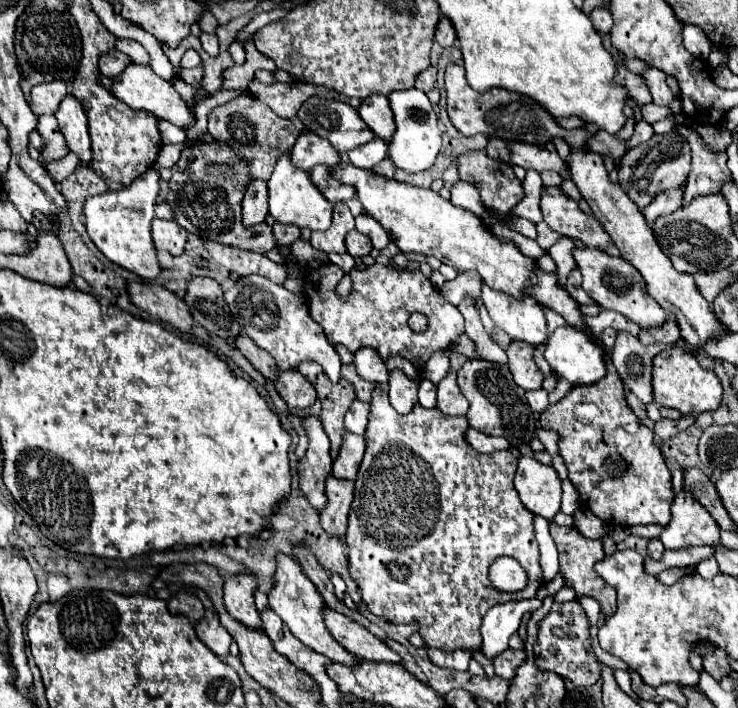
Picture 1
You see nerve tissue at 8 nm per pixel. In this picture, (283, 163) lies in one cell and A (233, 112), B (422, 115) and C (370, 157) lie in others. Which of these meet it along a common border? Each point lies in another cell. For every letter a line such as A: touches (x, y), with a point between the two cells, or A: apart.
A: touches (275, 163)
B: apart
C: apart

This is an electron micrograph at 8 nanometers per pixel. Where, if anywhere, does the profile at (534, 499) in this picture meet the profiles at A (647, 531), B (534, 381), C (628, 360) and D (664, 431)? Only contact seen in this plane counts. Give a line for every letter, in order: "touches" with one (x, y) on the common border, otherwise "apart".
A: apart
B: apart
C: apart
D: apart

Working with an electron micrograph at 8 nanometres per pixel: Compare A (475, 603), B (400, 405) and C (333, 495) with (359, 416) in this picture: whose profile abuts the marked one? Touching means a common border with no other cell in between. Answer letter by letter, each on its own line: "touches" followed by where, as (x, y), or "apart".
A: touches (367, 418)
B: apart
C: apart

